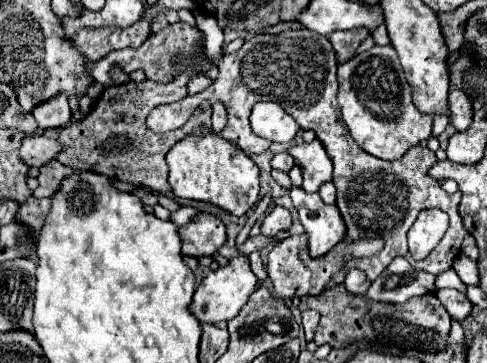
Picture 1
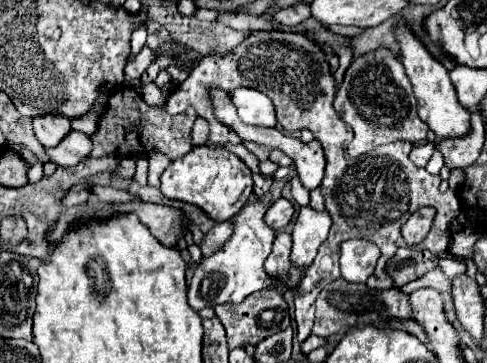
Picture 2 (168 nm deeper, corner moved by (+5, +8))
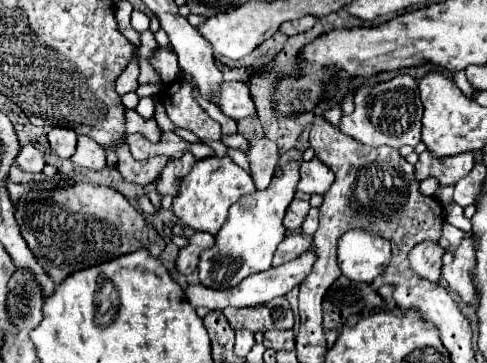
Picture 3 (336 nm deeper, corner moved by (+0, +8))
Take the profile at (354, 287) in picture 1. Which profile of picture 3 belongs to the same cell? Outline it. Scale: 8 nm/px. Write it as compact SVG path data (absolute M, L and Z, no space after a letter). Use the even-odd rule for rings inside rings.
M354 228L338 240L338 266L348 280L372 284L390 262L390 242L382 236Z

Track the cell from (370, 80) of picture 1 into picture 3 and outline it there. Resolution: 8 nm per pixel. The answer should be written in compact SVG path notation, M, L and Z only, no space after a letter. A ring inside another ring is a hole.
M398 74L394 80L376 84L376 86L362 86L354 94L356 110L350 116L342 116L340 130L354 140L378 148L390 146L400 148L404 144L416 146L420 142L422 130L422 102L418 96L418 82L408 74Z

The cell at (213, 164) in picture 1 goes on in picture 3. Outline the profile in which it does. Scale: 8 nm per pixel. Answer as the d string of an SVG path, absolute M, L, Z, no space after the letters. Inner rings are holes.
M228 156L204 158L204 160L198 160L194 164L190 176L186 176L186 180L182 180L182 188L180 188L180 194L174 198L172 212L184 222L184 226L188 226L196 232L216 234L226 220L228 208L240 196L250 194L254 190L256 188L254 188L250 174L246 170L242 170L238 164L234 164L232 158L228 158Z

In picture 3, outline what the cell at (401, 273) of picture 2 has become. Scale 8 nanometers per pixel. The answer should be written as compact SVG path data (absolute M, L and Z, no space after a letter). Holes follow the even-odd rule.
M422 242L422 244L414 246L408 256L410 256L410 268L418 276L438 282L444 248L440 248L436 242Z

